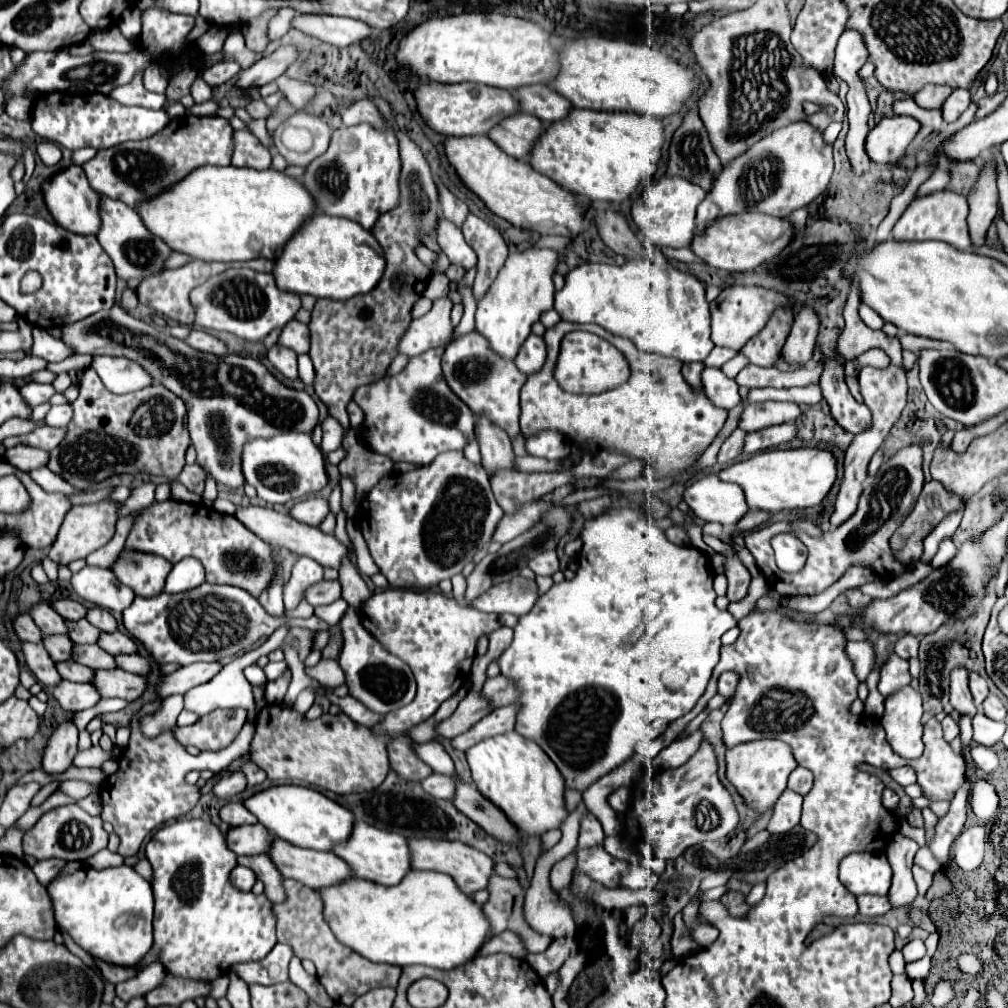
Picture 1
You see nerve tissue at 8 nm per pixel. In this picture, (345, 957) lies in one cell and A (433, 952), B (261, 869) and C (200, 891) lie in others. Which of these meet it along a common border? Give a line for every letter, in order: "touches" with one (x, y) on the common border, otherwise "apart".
A: touches (346, 944)
B: touches (285, 893)
C: touches (276, 922)

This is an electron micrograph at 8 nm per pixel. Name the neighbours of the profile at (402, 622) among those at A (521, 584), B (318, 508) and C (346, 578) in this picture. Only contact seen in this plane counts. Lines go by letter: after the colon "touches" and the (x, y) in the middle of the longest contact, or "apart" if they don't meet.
A: touches (493, 612)
B: apart
C: touches (366, 601)

